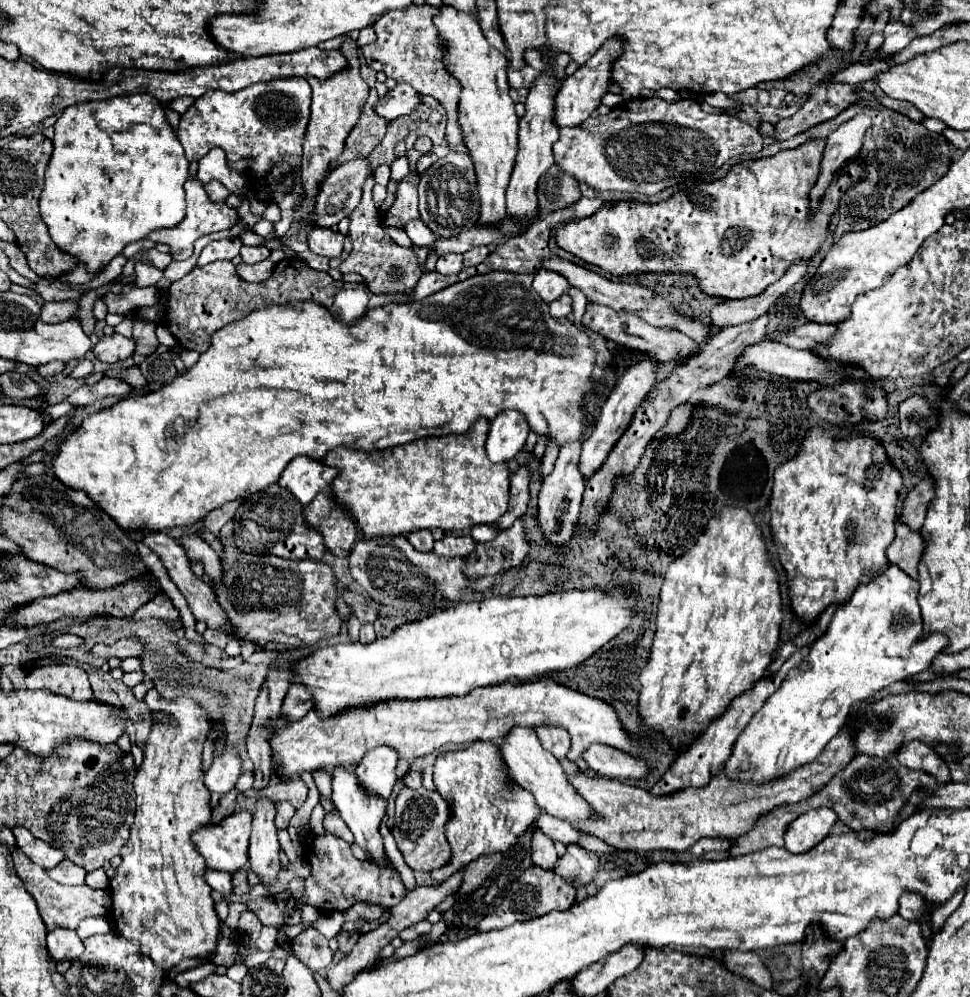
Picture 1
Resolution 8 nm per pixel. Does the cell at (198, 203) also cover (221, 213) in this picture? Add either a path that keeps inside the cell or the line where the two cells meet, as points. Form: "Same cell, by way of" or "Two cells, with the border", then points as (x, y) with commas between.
Same cell, by way of (202, 208), (213, 208)

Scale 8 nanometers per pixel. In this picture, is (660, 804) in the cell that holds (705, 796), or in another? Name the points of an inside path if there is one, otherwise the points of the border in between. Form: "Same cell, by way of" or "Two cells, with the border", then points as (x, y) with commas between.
Same cell, by way of (696, 793)

